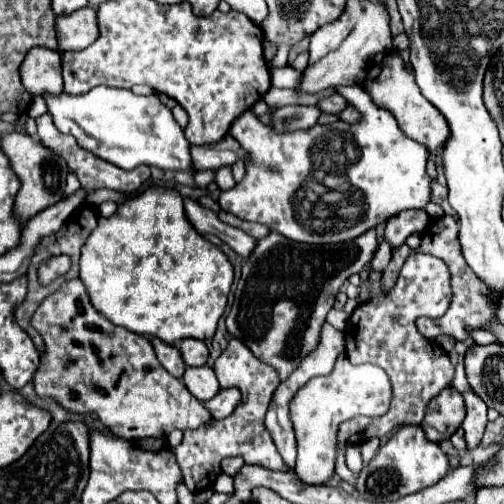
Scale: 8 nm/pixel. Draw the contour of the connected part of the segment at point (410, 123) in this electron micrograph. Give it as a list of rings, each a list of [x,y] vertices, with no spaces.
[[[391,51],[387,55],[383,55],[381,63],[375,65],[367,79],[365,79],[365,89],[367,93],[371,95],[371,99],[381,105],[383,109],[389,109],[395,117],[397,117],[397,123],[401,125],[403,133],[413,137],[415,141],[419,141],[421,145],[427,147],[429,151],[429,159],[427,159],[427,169],[429,169],[429,175],[435,179],[435,163],[437,163],[437,153],[445,147],[451,131],[449,131],[449,123],[445,121],[445,117],[439,113],[437,107],[433,107],[419,91],[417,83],[413,81],[413,73],[405,69],[405,63],[403,59]]]

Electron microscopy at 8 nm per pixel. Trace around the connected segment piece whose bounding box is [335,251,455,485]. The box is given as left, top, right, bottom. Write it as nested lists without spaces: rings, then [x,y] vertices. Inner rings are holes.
[[[413,251],[399,273],[397,285],[389,293],[381,293],[379,277],[381,273],[371,275],[371,283],[373,283],[371,299],[359,305],[347,321],[349,325],[345,327],[345,349],[347,349],[347,359],[353,365],[369,361],[385,369],[393,387],[393,399],[385,415],[375,419],[369,419],[369,417],[351,419],[339,427],[339,435],[337,435],[339,453],[337,453],[335,471],[343,481],[351,485],[355,485],[355,475],[345,465],[345,449],[349,445],[361,445],[373,435],[385,437],[403,423],[419,425],[423,421],[427,403],[443,387],[451,385],[455,377],[455,367],[451,365],[449,355],[435,341],[429,341],[421,333],[417,333],[417,327],[415,327],[417,317],[441,317],[449,307],[451,293],[449,293],[447,265],[433,255]]]

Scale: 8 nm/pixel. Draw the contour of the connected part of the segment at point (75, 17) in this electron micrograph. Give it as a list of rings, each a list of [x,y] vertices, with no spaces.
[[[91,7],[77,9],[77,13],[57,15],[55,31],[59,39],[59,51],[85,49],[97,41],[97,15]]]

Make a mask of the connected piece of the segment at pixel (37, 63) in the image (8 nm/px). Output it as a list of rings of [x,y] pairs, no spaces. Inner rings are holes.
[[[33,47],[21,63],[21,81],[31,95],[61,93],[61,53],[45,47]]]

